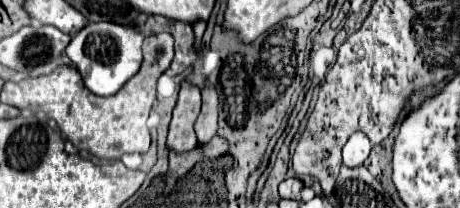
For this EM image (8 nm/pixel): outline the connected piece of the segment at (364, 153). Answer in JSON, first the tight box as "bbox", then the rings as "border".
{"bbox":[343,131,371,165],"border":[[[357,131],[349,137],[349,141],[343,147],[343,163],[345,165],[363,165],[363,161],[369,157],[371,141],[365,133]]]}

